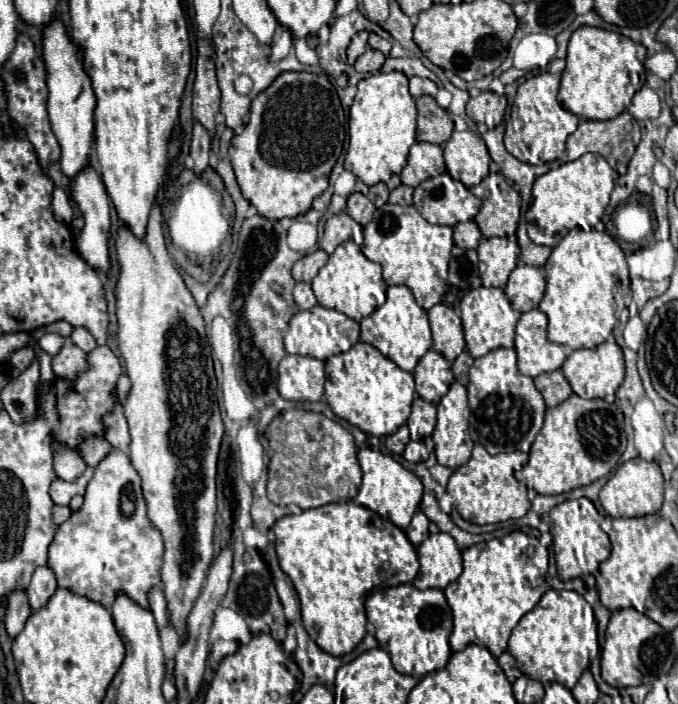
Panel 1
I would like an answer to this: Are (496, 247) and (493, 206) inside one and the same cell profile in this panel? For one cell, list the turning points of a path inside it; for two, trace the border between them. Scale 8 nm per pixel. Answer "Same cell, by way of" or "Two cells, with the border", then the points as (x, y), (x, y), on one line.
Two cells, with the border (483, 238), (491, 239), (492, 237), (503, 237), (514, 239)

